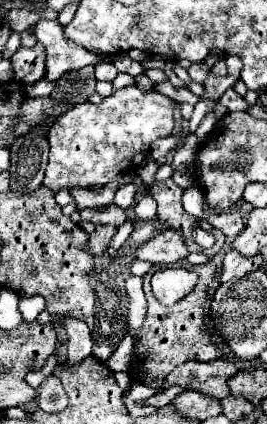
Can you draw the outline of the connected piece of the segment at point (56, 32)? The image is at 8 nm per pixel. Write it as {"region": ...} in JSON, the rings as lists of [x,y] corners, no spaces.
{"region":[[[37,20],[31,26],[37,42],[45,48],[45,78],[43,80],[57,80],[67,70],[79,70],[83,66],[97,66],[99,62],[111,62],[113,56],[101,56],[89,52],[63,36],[63,28],[57,20]]]}

